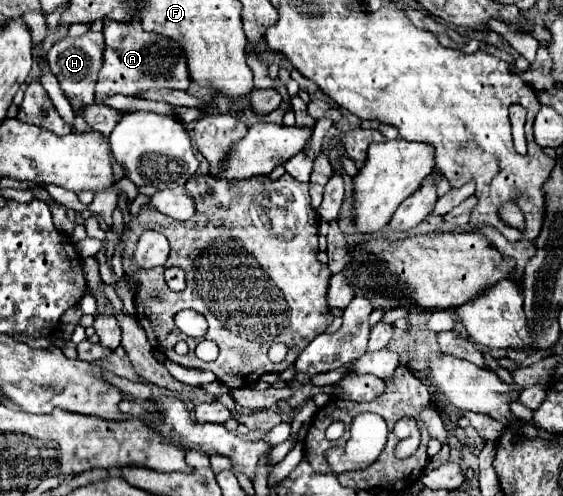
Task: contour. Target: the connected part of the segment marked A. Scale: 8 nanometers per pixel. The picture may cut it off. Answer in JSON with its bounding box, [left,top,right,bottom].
[96,20,190,102]

